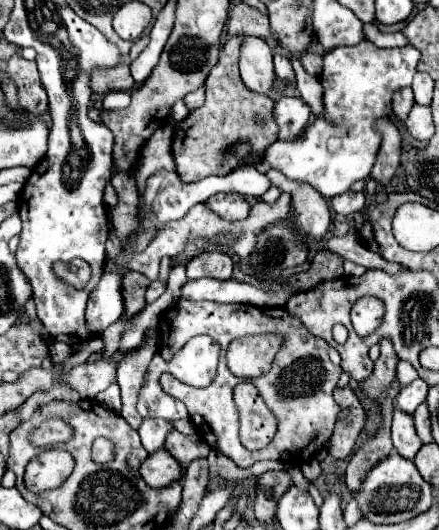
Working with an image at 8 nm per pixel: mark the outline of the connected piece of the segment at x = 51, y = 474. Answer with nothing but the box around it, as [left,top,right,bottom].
[25,450,73,492]

